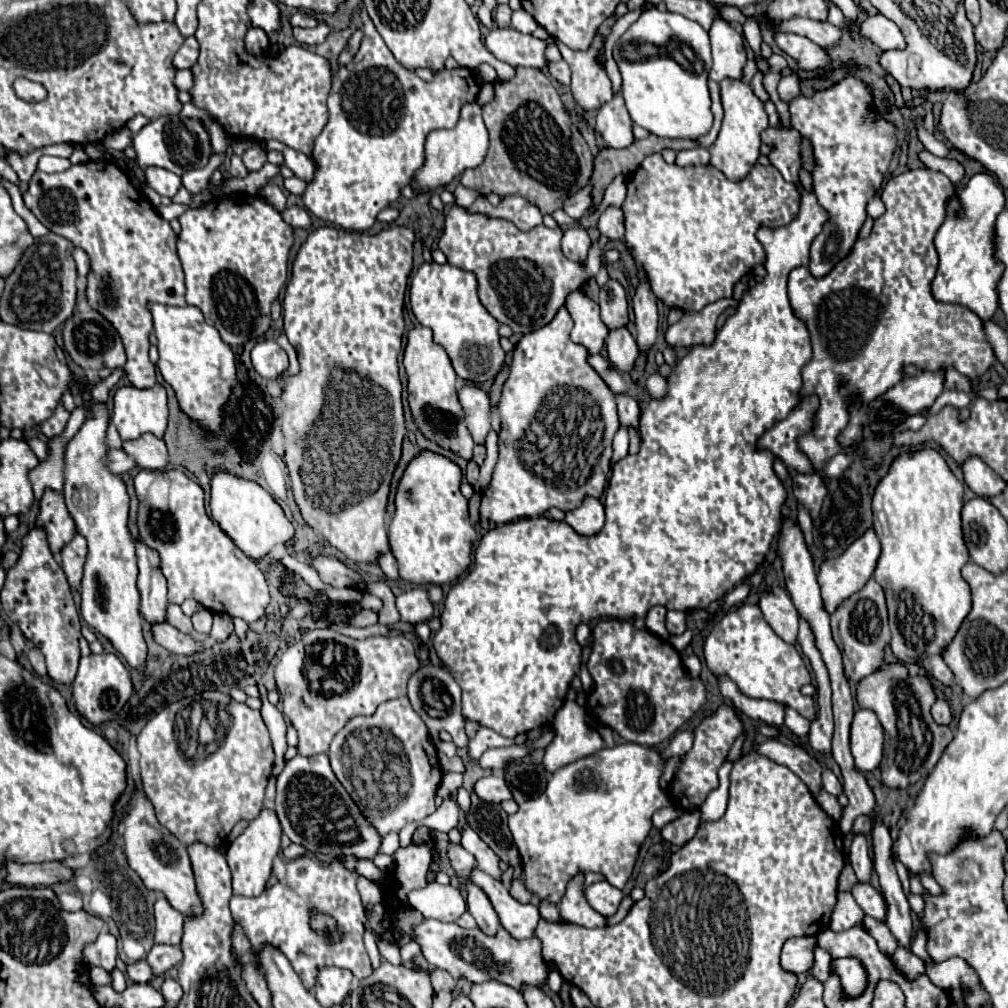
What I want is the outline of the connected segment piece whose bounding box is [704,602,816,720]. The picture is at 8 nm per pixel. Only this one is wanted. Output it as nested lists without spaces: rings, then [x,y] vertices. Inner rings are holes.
[[[744,602],[738,608],[728,610],[704,640],[704,658],[706,666],[716,678],[728,676],[744,696],[774,700],[798,710],[808,720],[816,718],[814,700],[800,694],[800,688],[812,680],[802,656],[794,646],[776,636],[776,632],[764,620],[758,604]]]

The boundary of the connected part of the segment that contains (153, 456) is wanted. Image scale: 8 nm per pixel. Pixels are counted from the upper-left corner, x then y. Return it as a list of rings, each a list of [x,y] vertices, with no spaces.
[[[150,434],[124,442],[124,452],[144,470],[164,470],[168,466],[168,450],[164,440]]]

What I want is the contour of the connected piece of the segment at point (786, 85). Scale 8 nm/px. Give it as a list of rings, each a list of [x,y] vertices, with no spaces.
[[[792,74],[792,76],[784,76],[778,84],[778,94],[782,100],[790,102],[792,98],[800,96],[800,86],[798,86],[798,76]]]

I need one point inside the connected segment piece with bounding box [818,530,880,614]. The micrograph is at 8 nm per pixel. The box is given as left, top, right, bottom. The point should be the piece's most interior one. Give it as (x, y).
(839, 578)

